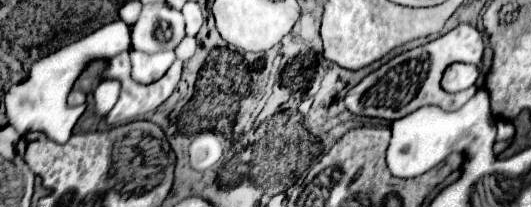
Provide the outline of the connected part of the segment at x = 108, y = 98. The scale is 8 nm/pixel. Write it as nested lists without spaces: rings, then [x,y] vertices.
[[[102,80],[102,84],[94,90],[96,98],[96,114],[106,116],[112,106],[116,104],[120,94],[120,82],[118,80]]]

